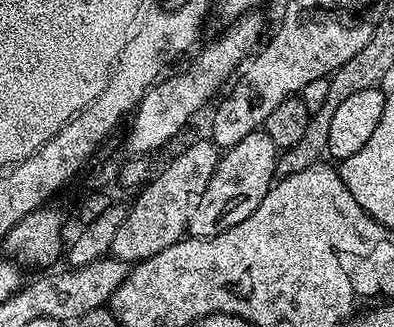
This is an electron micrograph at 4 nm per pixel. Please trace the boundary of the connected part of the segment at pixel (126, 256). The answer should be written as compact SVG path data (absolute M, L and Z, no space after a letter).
M193 138L188 146L175 152L172 160L164 168L157 170L145 185L139 188L137 197L128 207L126 221L118 229L118 237L114 237L110 255L121 259L129 265L154 257L154 253L162 253L162 249L170 249L177 241L185 238L188 222L202 197L206 193L206 185L210 185L210 177L214 177L214 169L218 169L221 148L211 138Z

